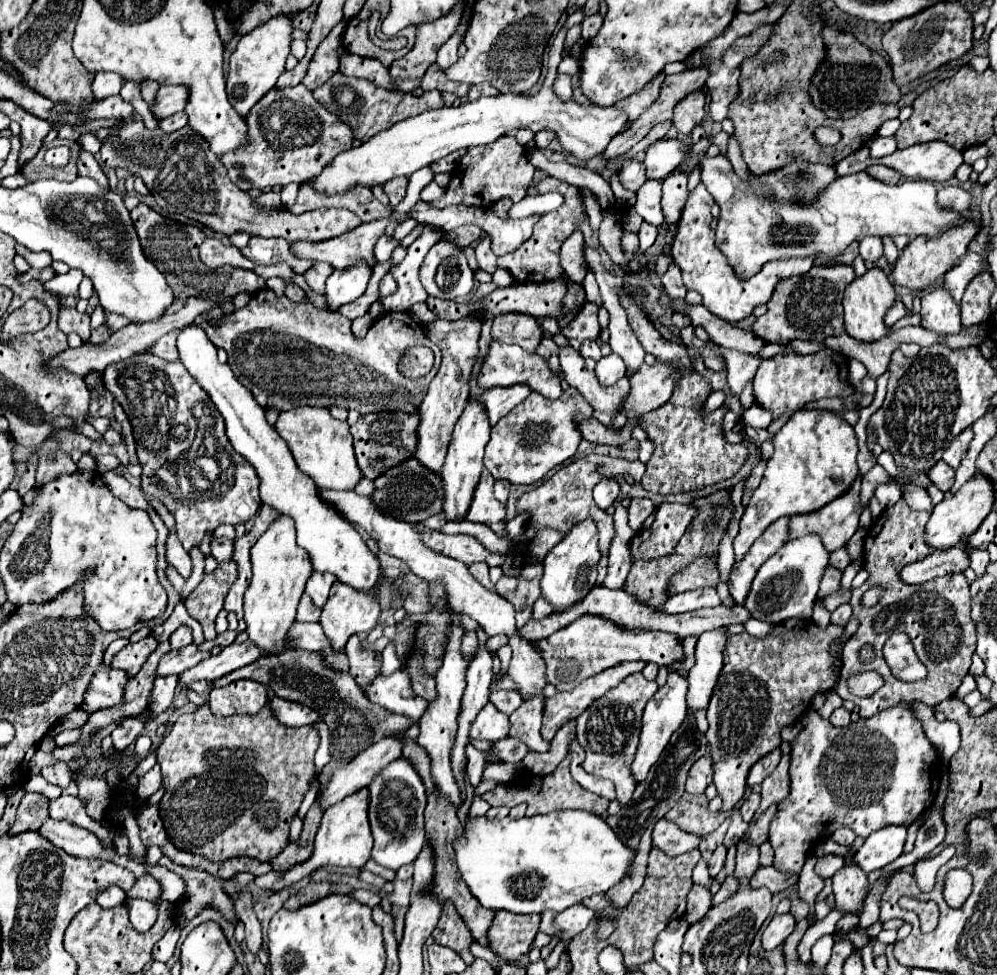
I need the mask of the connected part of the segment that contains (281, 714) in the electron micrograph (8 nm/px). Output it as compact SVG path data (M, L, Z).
M272 698L270 700L270 706L274 710L274 716L286 724L286 726L306 726L306 724L316 724L316 722L322 722L320 714L298 704L298 702L288 702L288 700L282 700L282 698Z

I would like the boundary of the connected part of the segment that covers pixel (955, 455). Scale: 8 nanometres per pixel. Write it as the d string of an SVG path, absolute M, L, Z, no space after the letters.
M966 428L966 430L964 430L962 434L958 434L958 438L956 438L948 448L946 448L942 460L944 460L950 468L956 470L956 468L960 466L960 462L962 462L962 456L964 456L966 450L968 450L970 440L972 440L972 430Z

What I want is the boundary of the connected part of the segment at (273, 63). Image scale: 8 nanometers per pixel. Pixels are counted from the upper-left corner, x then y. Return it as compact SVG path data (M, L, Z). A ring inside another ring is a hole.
M278 16L266 22L266 26L258 26L258 30L252 30L250 34L240 38L236 50L230 56L230 70L226 76L228 100L240 116L246 116L250 108L268 90L276 86L276 80L284 70L286 56L290 54L290 42L292 42L290 34L292 34L292 20Z

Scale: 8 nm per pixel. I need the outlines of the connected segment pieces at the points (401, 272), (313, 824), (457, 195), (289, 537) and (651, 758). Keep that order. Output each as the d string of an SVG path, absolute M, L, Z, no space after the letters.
M428 226L420 234L420 238L416 238L414 244L408 248L408 254L402 260L402 264L398 264L398 266L394 266L390 270L390 274L398 282L398 290L393 295L382 299L382 305L386 312L406 312L415 303L424 302L428 298L426 292L422 290L420 280L418 280L418 270L422 266L424 256L436 244L436 240L438 240L440 234L442 232L438 228Z
M316 802L308 810L308 814L304 818L304 828L300 832L300 838L296 842L288 842L278 856L274 856L274 858L268 860L272 864L272 870L274 872L286 872L286 870L290 870L296 864L306 862L312 856L314 836L318 832L320 818L322 818L322 810L318 810L318 802Z
M514 136L498 138L486 146L470 148L466 156L460 160L456 170L460 170L460 174L456 174L450 180L440 200L430 202L432 208L442 210L442 208L456 206L456 204L474 206L474 208L490 208L494 202L502 198L520 202L528 194L528 188L532 186L532 180L534 180L534 166L528 162L526 148L522 148Z
M278 516L268 530L258 538L250 550L252 580L244 592L244 620L248 624L248 636L260 648L278 654L286 648L286 630L290 630L304 584L312 574L312 562L304 548L296 544L294 520L290 516Z
M670 674L666 686L662 686L654 698L646 704L644 708L644 716L642 716L642 732L640 732L640 742L638 742L638 750L634 756L634 762L630 766L632 778L634 782L644 782L644 778L648 776L648 770L656 764L656 760L660 758L662 750L668 746L672 732L682 724L682 720L686 718L686 678L678 676L678 674Z

